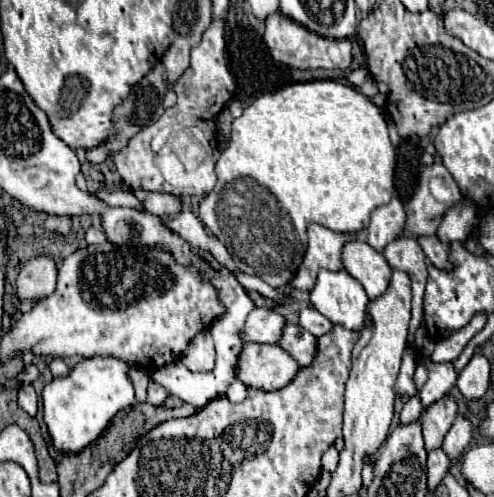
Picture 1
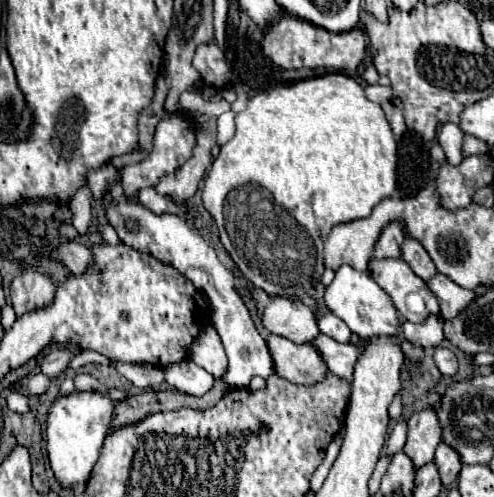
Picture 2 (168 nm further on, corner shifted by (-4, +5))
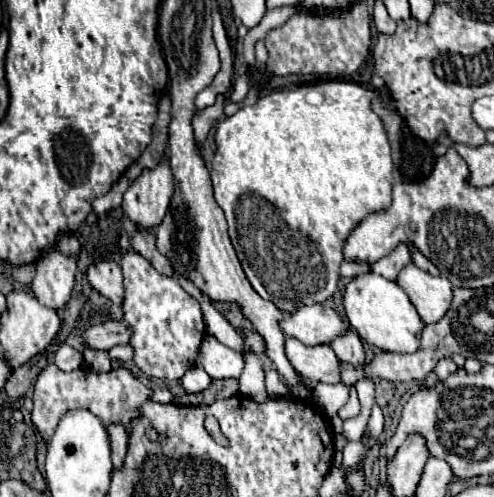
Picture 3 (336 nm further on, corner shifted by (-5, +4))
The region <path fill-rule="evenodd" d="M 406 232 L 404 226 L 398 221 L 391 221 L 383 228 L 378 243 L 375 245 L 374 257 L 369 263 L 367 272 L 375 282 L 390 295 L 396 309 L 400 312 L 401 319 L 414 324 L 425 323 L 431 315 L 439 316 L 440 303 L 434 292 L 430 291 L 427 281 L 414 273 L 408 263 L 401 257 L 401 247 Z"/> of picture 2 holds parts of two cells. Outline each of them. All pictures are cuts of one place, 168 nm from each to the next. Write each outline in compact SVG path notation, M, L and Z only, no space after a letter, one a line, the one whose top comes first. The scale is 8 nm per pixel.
M391 221L383 228L378 243L375 245L374 257L377 260L401 257L401 247L406 232L404 226L398 221Z
M372 257L367 272L375 282L390 295L396 309L400 312L401 319L414 324L425 323L431 315L439 316L440 303L434 292L430 291L427 281L414 273L402 257L377 260Z

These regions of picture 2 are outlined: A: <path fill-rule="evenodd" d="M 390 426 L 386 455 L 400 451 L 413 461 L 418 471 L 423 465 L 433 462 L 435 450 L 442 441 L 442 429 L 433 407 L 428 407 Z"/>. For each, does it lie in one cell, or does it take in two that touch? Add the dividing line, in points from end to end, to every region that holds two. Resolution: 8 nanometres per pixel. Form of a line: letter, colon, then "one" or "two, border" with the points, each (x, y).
A: two, border (406, 419), (405, 435), (403, 450)

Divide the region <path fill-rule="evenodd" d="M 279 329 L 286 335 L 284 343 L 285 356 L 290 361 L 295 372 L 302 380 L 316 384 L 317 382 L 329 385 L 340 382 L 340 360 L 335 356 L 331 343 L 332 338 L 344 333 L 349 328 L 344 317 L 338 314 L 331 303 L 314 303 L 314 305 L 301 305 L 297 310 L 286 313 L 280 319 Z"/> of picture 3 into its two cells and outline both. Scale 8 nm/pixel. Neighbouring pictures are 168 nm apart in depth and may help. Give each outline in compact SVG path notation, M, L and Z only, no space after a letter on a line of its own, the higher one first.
M329 302L301 305L291 313L284 312L278 325L286 338L295 338L307 346L329 344L332 338L349 328Z
M288 337L284 343L285 356L302 380L329 385L340 382L340 360L328 344L307 346Z

